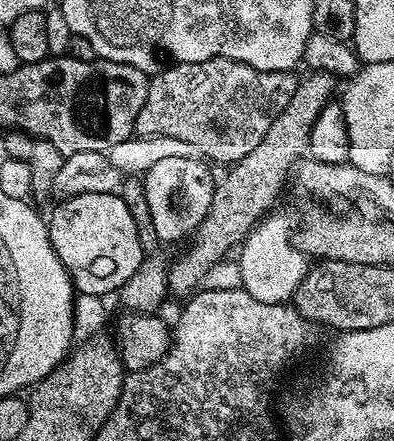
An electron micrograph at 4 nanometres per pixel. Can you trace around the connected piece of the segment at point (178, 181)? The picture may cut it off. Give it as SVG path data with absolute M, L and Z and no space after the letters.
M169 156L166 160L153 164L153 168L149 168L147 173L142 175L145 198L149 200L149 214L153 216L160 243L177 242L183 237L186 239L194 235L205 220L213 204L217 185L216 175L211 175L211 170L206 164L208 165L199 156Z

